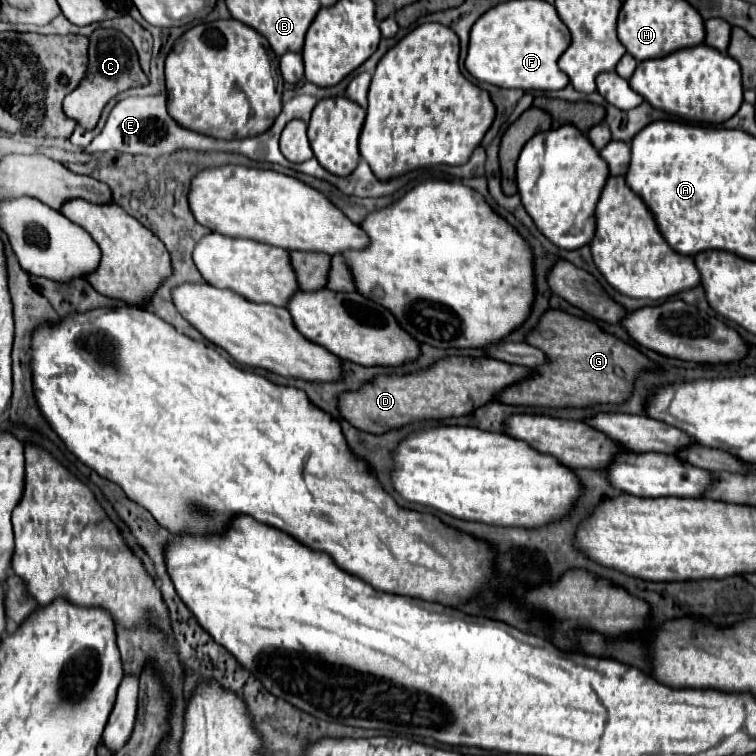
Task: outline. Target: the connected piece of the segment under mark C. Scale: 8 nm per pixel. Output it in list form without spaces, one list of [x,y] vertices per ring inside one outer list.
[[[95,29],[89,37],[89,65],[83,81],[77,85],[73,93],[69,93],[63,101],[63,111],[67,117],[75,119],[83,129],[93,129],[101,117],[103,107],[121,91],[131,87],[147,85],[147,77],[141,71],[137,53],[133,43],[117,29]]]

